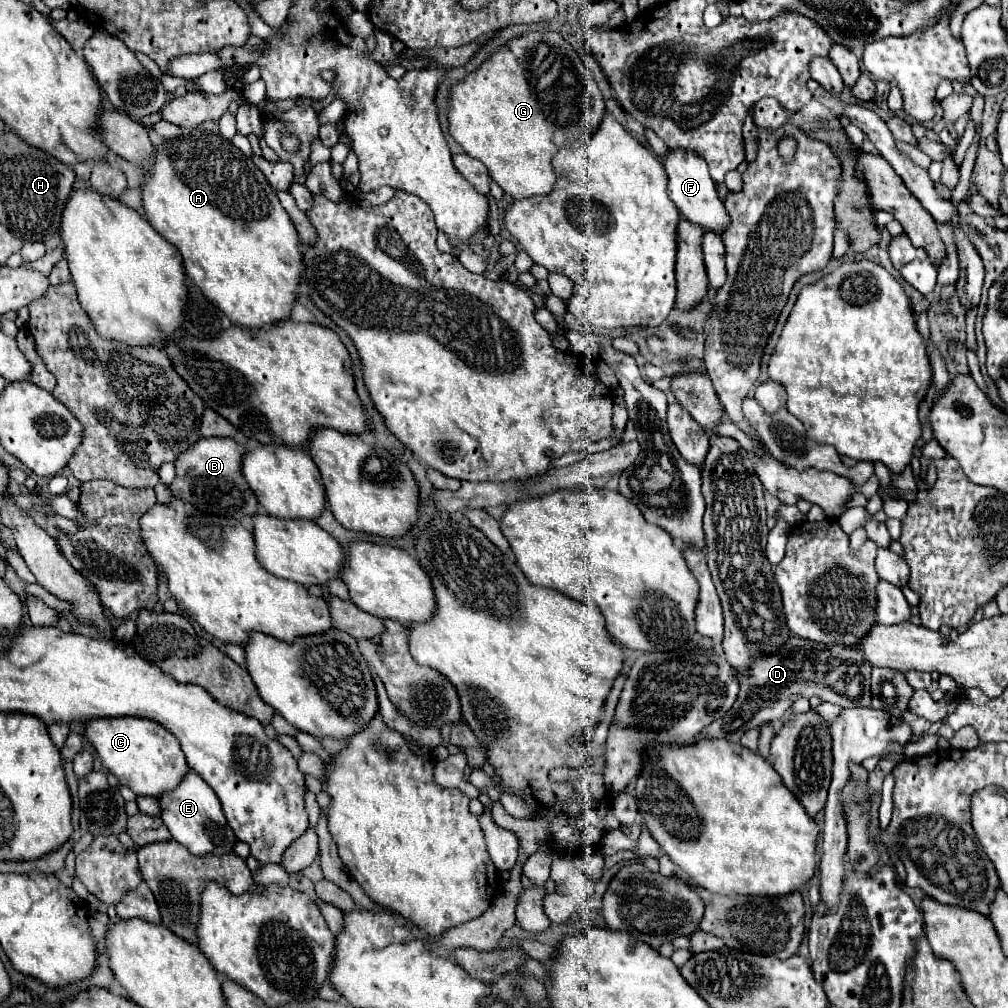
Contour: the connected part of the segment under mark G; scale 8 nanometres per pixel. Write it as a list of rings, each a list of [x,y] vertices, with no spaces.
[[[535,30],[509,40],[475,72],[459,80],[451,88],[447,100],[449,132],[455,142],[461,144],[471,158],[483,162],[489,176],[517,200],[551,192],[557,178],[551,158],[561,146],[587,140],[599,120],[603,120],[603,112],[605,102],[589,70],[581,62],[575,48],[553,30]]]

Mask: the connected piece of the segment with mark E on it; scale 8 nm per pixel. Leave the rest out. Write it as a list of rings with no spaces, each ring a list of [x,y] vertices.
[[[189,770],[179,786],[175,790],[163,792],[159,798],[159,808],[161,808],[161,820],[171,832],[171,838],[179,842],[181,846],[187,846],[187,850],[195,856],[199,854],[209,854],[209,852],[231,852],[233,844],[237,842],[233,830],[227,826],[227,820],[221,810],[221,802],[217,794],[203,782],[203,778]]]

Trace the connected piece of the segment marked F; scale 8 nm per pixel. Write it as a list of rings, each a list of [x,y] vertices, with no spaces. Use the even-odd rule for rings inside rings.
[[[669,148],[667,154],[661,158],[661,164],[663,164],[663,168],[667,172],[667,180],[669,180],[667,194],[675,202],[675,206],[679,208],[683,218],[691,220],[693,224],[699,224],[705,230],[715,230],[715,232],[719,232],[721,228],[727,226],[729,216],[725,212],[723,202],[717,196],[715,182],[711,180],[709,170],[707,170],[707,162],[699,154],[695,154],[693,150]]]

